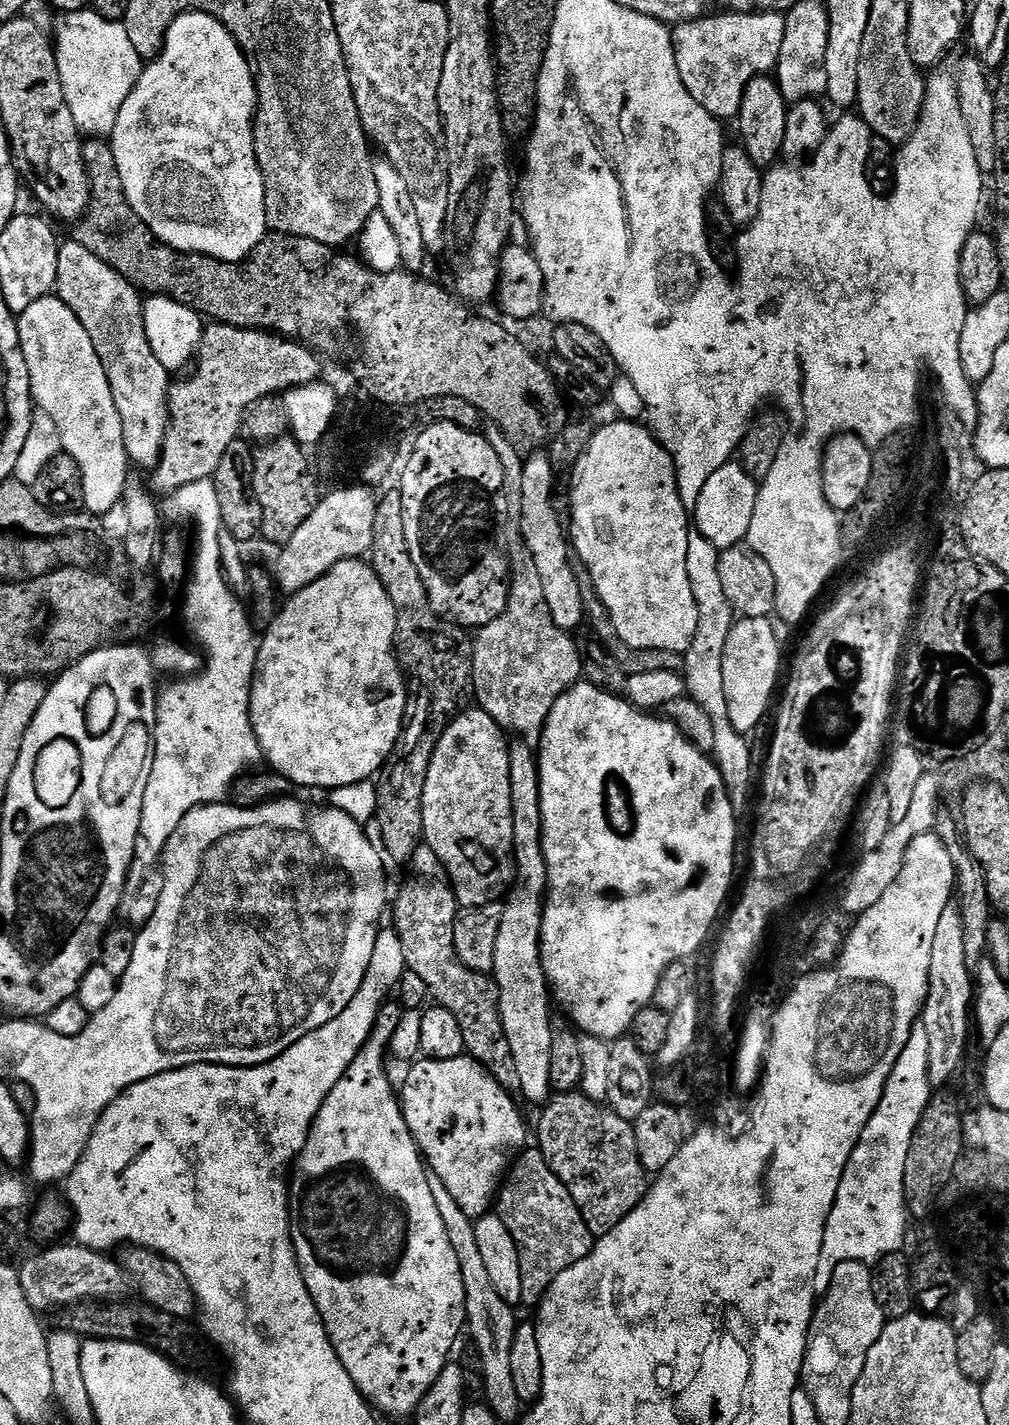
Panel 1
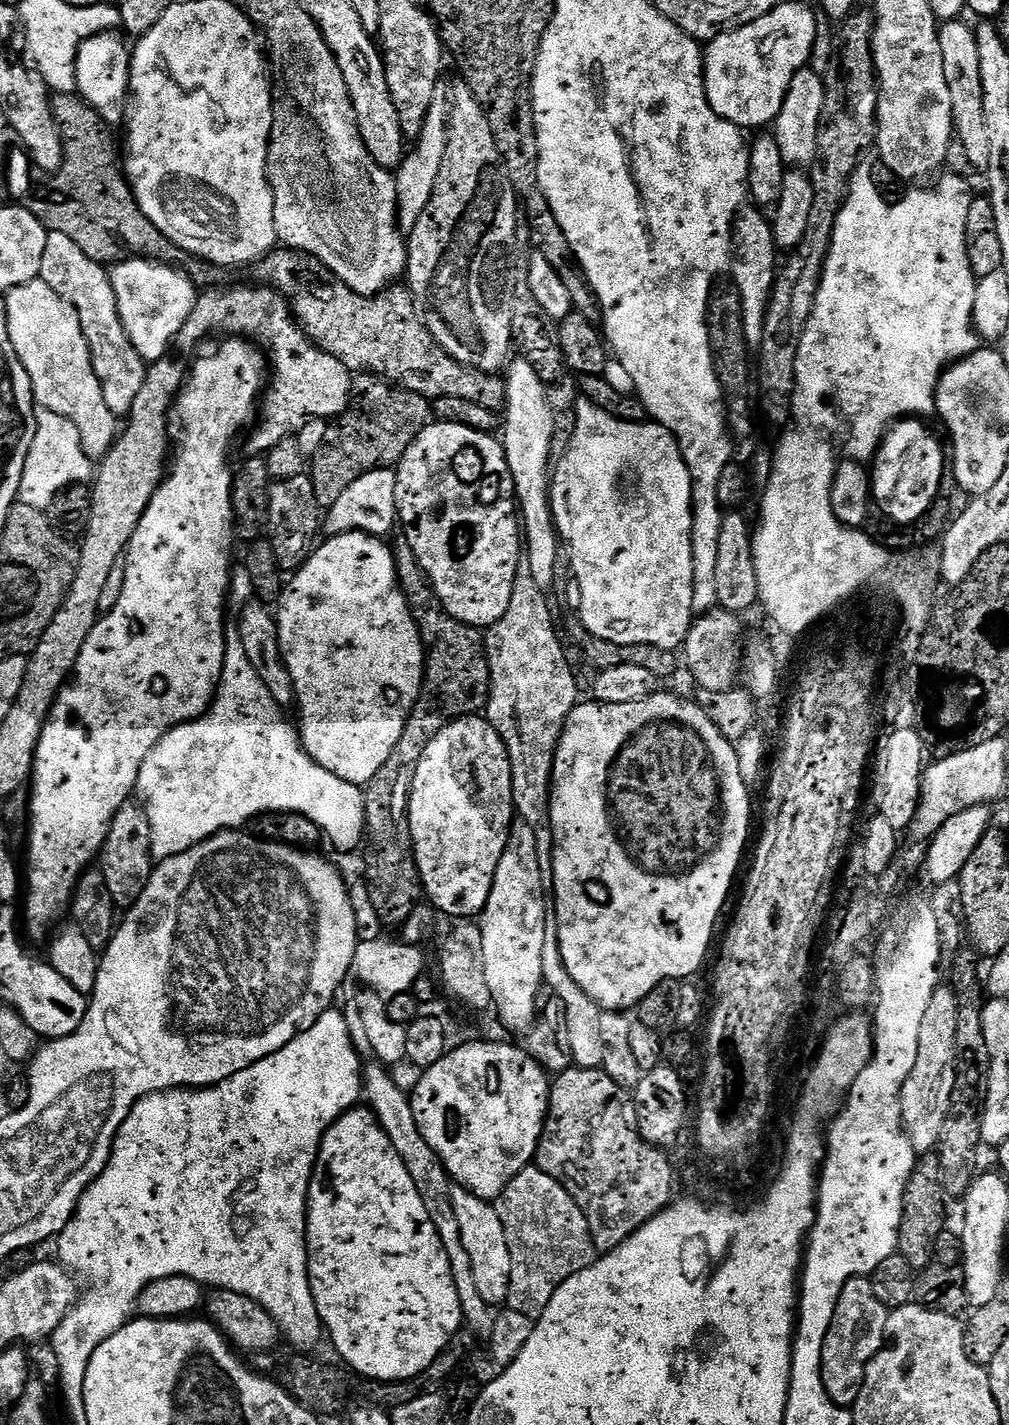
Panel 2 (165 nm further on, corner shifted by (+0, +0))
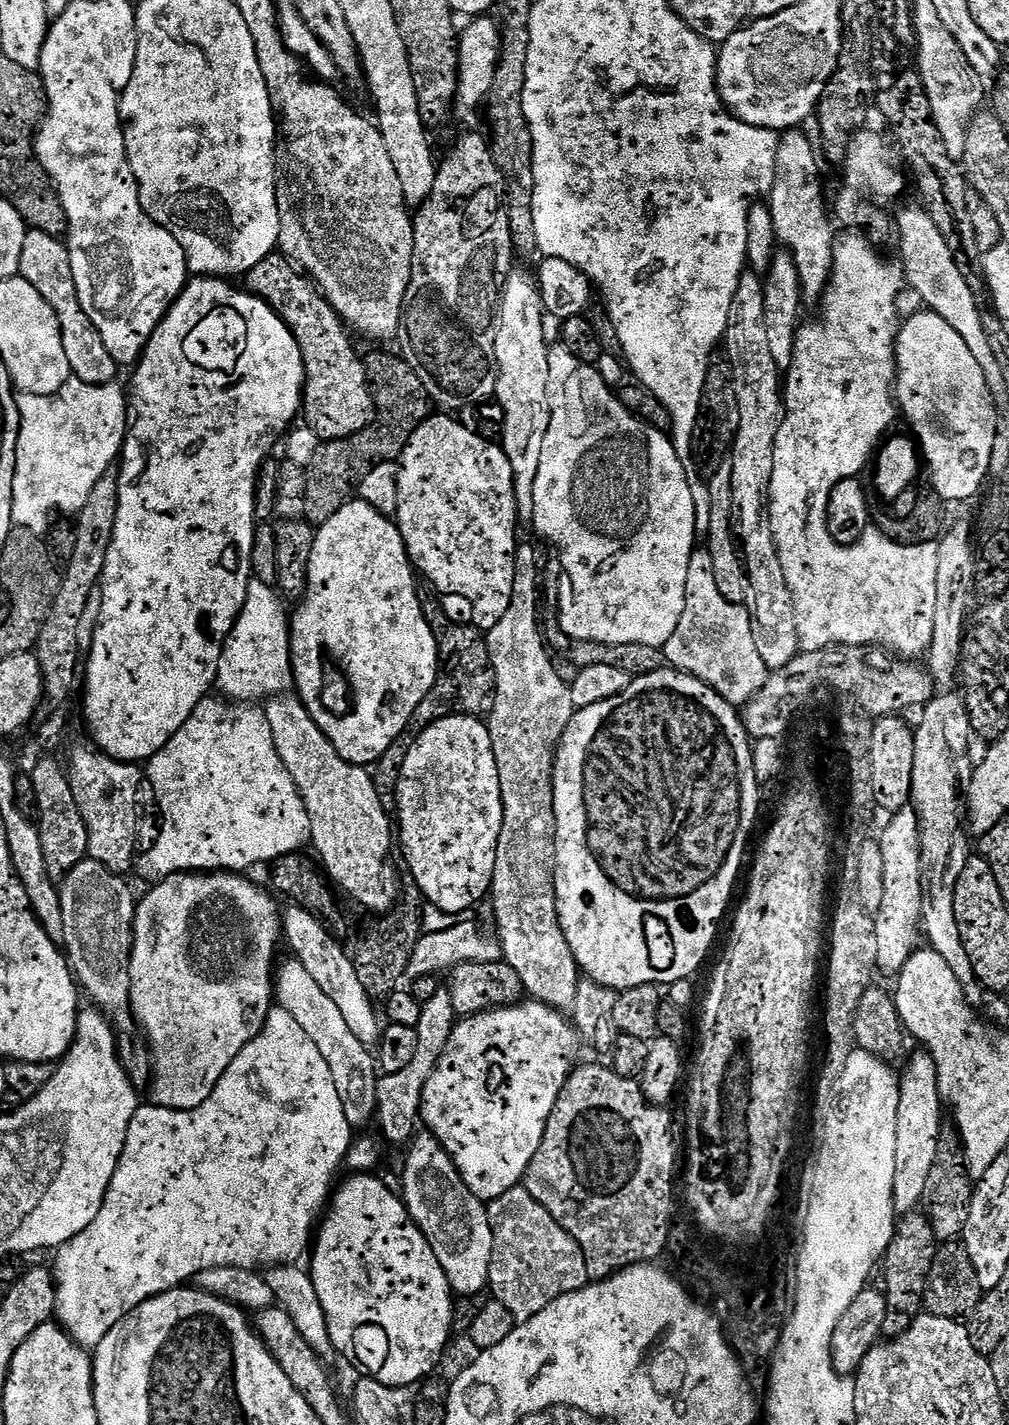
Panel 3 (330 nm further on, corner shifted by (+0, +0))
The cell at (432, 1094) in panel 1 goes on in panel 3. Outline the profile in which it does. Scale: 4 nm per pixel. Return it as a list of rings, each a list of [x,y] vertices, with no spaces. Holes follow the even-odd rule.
[[[528,998],[508,1007],[490,1008],[476,1015],[463,1017],[452,1029],[448,1039],[448,1049],[440,1057],[434,1074],[428,1079],[428,1084],[424,1087],[422,1093],[423,1123],[425,1125],[428,1123],[430,1127],[434,1128],[435,1132],[433,1133],[444,1145],[448,1155],[456,1161],[456,1168],[463,1174],[464,1181],[468,1183],[472,1193],[485,1202],[497,1200],[502,1194],[506,1194],[506,1190],[517,1187],[527,1177],[528,1167],[542,1146],[544,1135],[548,1130],[548,1122],[555,1113],[560,1095],[568,1082],[569,1076],[577,1067],[576,1055],[580,1052],[580,1036],[578,1034],[580,1032],[577,1025],[571,1019],[569,1021],[564,1020],[564,1016],[565,1013],[553,1005],[543,1004],[539,1000]]]

